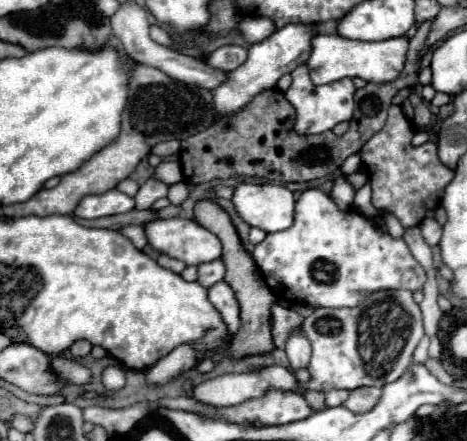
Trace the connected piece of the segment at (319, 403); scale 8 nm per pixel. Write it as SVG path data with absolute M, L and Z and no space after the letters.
M307 392L303 394L307 404L313 408L313 410L323 410L325 408L325 396L321 392Z

